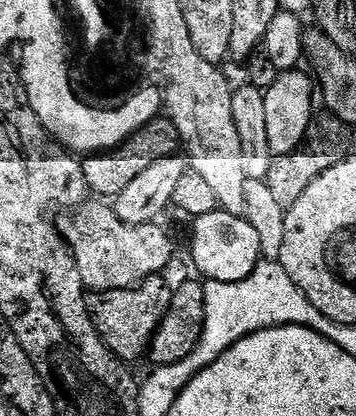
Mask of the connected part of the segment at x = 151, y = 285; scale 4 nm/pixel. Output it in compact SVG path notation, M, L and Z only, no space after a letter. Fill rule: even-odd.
M165 275L149 276L137 288L124 290L108 290L107 292L90 292L86 297L86 305L94 317L94 325L100 338L123 362L138 360L147 355L150 339L160 322L170 312L174 301L174 288L166 285Z

